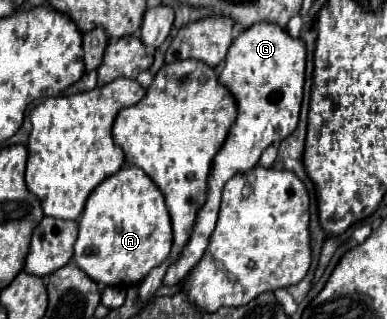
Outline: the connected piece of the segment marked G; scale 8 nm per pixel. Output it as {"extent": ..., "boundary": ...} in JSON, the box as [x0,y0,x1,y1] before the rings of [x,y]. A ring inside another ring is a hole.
{"extent":[163,24,305,286],"boundary":[[[253,24],[251,28],[241,32],[229,46],[225,64],[219,72],[219,82],[229,92],[233,92],[233,98],[237,102],[237,120],[233,122],[225,144],[213,158],[207,182],[207,200],[199,208],[201,212],[197,212],[193,230],[181,250],[181,256],[169,266],[165,274],[163,284],[167,286],[175,286],[203,256],[209,236],[217,224],[225,182],[237,174],[249,172],[253,166],[257,166],[267,146],[279,144],[297,128],[305,82],[305,44],[301,38],[291,38],[283,28],[275,24]]]}

